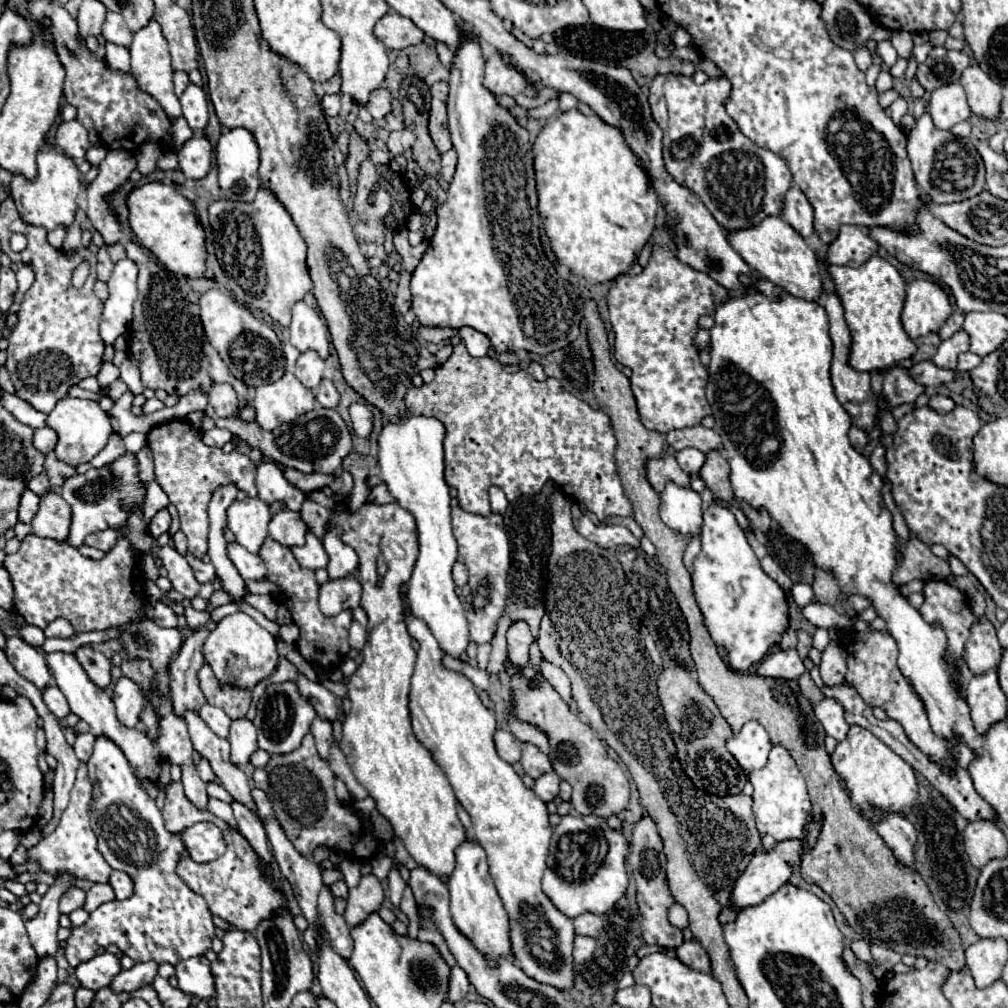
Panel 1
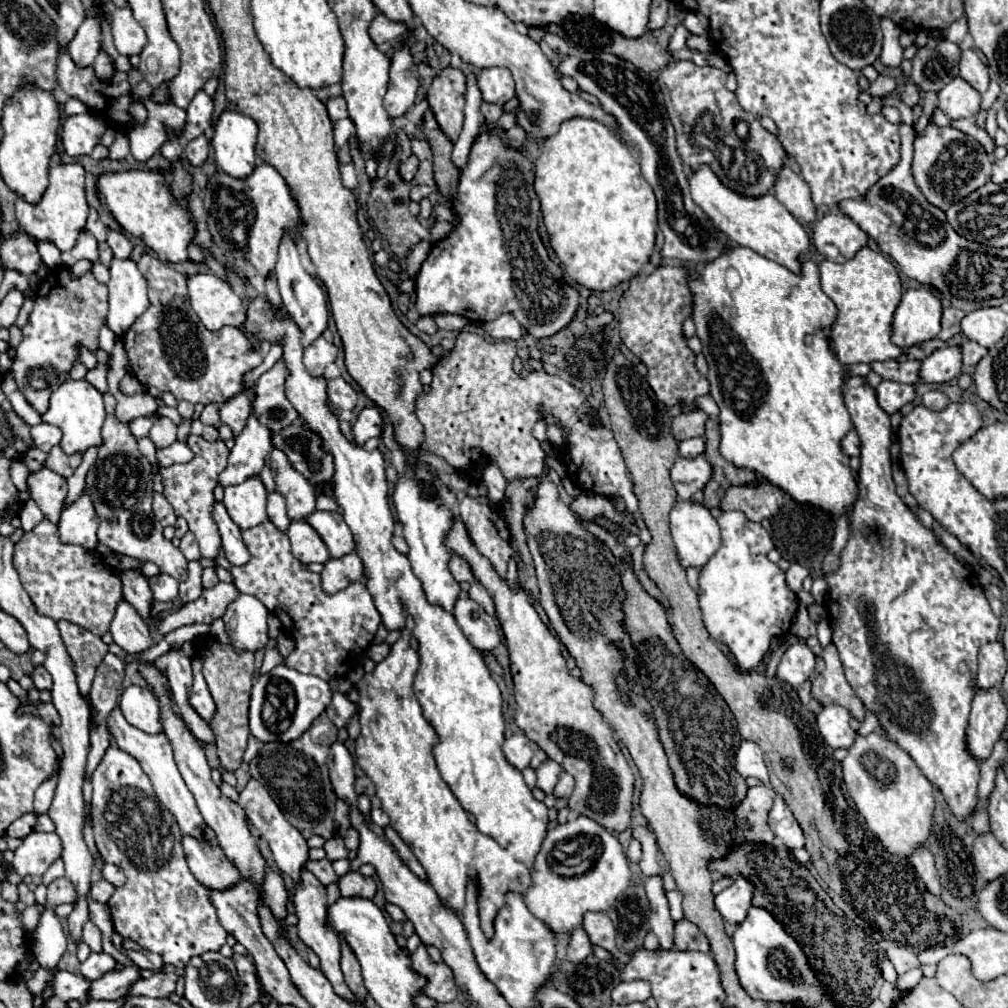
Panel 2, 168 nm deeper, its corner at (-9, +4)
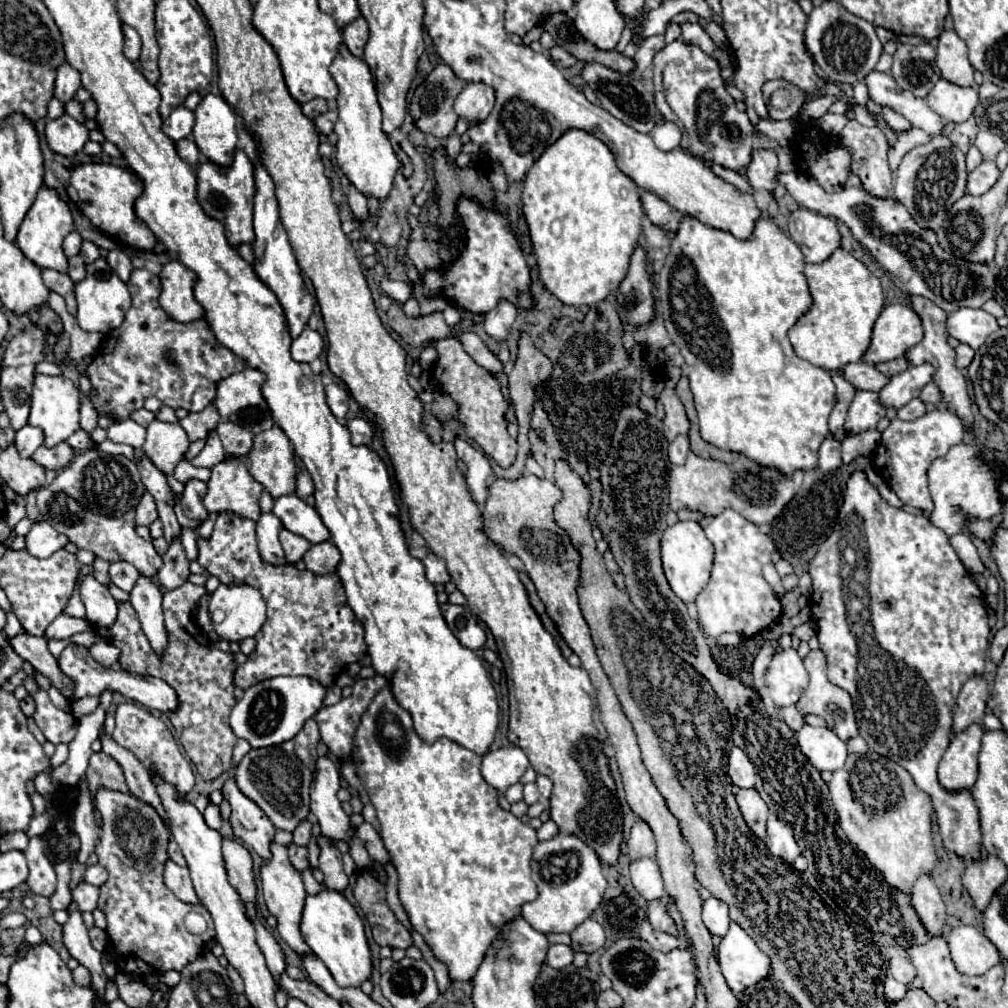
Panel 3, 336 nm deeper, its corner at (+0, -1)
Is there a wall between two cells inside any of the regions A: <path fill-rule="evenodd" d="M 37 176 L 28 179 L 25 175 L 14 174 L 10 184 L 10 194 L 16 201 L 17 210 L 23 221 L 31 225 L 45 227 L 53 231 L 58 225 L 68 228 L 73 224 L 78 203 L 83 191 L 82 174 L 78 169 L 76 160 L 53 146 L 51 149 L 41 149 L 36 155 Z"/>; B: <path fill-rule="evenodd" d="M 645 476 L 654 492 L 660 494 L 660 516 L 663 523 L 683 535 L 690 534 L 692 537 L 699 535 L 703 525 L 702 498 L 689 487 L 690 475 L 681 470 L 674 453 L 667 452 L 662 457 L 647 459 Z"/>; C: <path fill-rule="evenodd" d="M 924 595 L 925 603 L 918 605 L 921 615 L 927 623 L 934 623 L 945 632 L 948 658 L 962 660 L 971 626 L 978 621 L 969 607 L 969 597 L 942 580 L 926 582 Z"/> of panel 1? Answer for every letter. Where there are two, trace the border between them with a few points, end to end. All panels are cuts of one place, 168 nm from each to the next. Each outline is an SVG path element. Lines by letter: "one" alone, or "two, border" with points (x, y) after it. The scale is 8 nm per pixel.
A: one
B: two, border (688, 486), (682, 486), (669, 479), (664, 484), (660, 494)
C: one

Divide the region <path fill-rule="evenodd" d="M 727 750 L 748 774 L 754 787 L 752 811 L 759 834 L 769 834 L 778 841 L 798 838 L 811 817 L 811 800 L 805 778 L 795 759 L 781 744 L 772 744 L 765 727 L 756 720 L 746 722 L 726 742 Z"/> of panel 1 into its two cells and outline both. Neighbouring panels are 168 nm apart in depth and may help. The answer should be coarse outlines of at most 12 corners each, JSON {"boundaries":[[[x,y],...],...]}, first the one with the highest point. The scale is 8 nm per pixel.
{"boundaries":[[[746,722],[726,742],[745,772],[761,769],[772,743],[765,727]],[[781,744],[747,772],[759,834],[798,838],[811,817],[805,778]]]}

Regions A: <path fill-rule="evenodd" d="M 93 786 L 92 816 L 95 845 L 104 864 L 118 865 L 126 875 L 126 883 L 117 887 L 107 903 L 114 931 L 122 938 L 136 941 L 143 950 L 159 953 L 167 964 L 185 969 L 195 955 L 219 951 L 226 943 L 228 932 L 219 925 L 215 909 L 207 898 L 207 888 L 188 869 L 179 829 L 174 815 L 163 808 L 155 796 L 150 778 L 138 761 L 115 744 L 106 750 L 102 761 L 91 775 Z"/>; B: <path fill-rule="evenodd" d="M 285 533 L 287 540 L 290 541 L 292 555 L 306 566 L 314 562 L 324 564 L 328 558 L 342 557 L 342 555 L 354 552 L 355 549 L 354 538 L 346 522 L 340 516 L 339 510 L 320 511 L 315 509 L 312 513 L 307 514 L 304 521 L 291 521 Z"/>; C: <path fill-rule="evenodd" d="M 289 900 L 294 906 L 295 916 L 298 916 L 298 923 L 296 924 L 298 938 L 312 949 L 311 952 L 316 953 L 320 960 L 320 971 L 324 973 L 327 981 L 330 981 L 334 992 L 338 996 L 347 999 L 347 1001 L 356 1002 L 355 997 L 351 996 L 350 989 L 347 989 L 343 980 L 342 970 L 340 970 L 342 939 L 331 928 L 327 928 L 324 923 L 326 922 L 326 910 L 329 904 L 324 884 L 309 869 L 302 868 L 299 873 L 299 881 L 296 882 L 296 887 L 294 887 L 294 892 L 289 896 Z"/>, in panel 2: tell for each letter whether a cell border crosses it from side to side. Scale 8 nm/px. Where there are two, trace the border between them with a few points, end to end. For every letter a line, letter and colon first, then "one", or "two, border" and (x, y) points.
A: one
B: two, border (304, 520), (324, 543), (331, 556)
C: one

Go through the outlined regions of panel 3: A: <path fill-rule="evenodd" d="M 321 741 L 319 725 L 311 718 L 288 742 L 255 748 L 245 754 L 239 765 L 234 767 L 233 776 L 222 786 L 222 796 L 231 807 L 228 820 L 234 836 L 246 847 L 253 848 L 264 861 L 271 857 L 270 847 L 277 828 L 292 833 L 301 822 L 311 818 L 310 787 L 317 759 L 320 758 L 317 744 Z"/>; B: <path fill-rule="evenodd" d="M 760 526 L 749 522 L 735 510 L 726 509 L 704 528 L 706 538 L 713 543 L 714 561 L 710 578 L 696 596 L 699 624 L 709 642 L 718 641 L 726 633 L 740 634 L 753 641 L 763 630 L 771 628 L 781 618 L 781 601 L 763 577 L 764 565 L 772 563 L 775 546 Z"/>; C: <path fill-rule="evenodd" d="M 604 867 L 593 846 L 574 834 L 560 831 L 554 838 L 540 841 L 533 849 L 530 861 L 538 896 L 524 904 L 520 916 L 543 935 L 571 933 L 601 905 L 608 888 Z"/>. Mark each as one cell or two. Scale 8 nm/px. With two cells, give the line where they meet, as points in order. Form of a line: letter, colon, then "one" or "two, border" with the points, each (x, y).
A: two, border (233, 776), (240, 790), (268, 817), (276, 828)
B: one
C: one

